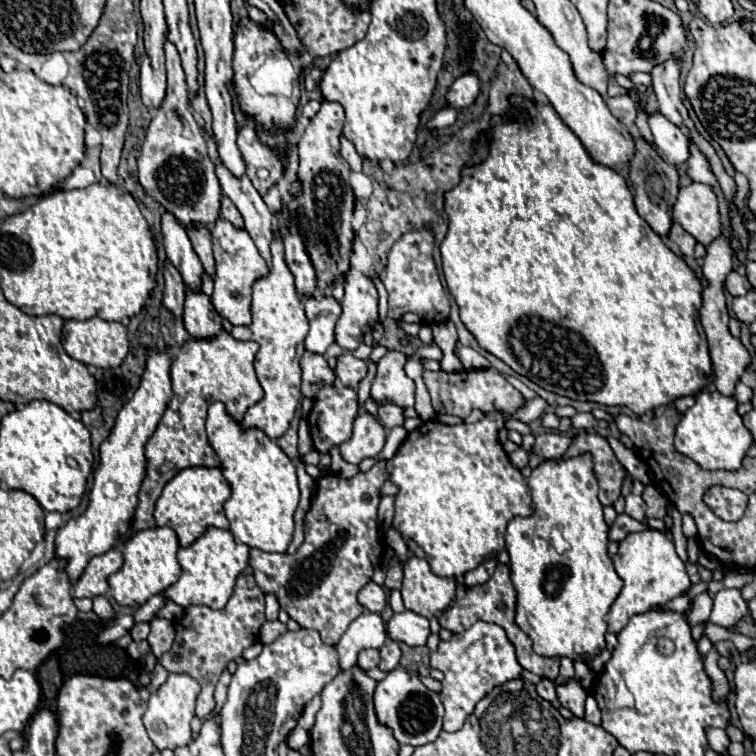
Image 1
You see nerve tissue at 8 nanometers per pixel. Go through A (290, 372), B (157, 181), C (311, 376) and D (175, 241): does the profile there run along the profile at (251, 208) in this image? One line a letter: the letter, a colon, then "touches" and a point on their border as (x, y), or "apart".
A: touches (270, 251)
B: touches (214, 164)
C: apart
D: apart

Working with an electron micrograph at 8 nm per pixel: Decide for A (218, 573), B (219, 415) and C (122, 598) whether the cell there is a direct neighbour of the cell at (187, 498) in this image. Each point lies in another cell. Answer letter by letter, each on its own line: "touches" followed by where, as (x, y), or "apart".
A: touches (203, 533)
B: touches (227, 498)
C: touches (175, 532)

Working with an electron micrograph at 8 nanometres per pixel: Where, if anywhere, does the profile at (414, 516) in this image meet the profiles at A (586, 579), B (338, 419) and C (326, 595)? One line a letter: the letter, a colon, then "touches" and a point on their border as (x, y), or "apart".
A: touches (520, 515)
B: apart
C: touches (386, 469)

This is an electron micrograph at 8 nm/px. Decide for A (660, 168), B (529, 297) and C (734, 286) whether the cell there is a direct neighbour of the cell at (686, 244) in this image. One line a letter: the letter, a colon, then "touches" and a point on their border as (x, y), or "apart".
A: touches (669, 229)
B: touches (681, 254)
C: apart

